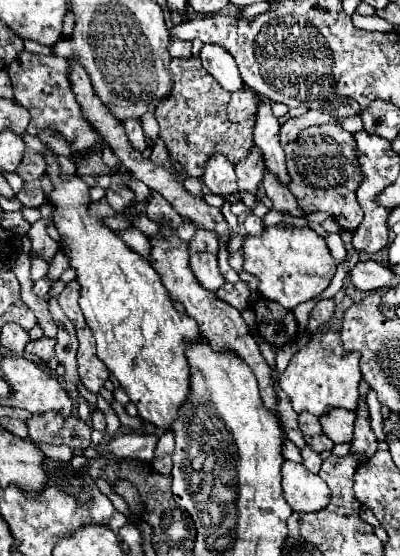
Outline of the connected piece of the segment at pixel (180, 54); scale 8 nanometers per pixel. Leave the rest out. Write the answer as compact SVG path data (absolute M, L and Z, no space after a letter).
M172 40L170 43L170 56L172 58L190 58L192 56L192 42Z

